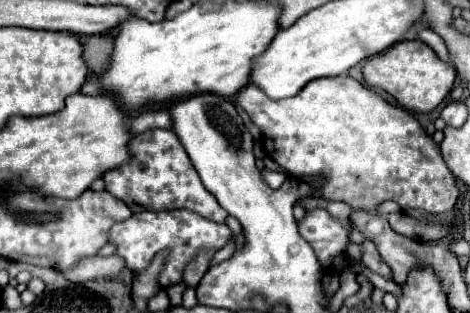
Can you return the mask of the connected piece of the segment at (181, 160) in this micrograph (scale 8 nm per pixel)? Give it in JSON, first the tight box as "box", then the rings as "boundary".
{"box":[102,129,226,223],"boundary":[[[148,129],[128,143],[130,159],[102,175],[106,191],[122,199],[132,211],[172,211],[188,209],[200,217],[226,223],[226,209],[220,207],[216,197],[208,193],[198,177],[180,139],[170,129]]]}

